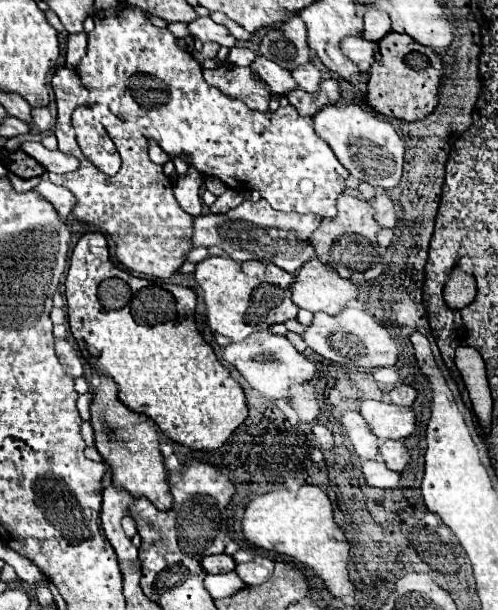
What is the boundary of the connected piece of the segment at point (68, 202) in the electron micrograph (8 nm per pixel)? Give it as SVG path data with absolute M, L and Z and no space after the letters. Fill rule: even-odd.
M41 180L41 184L35 190L55 206L61 220L67 220L67 216L75 208L75 196L67 188L57 186L51 180Z

